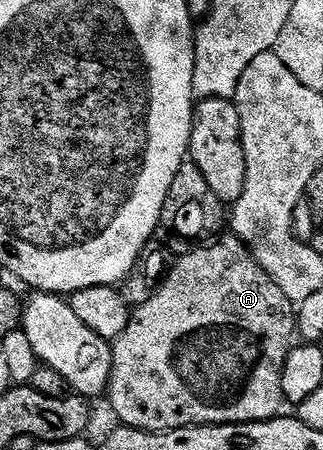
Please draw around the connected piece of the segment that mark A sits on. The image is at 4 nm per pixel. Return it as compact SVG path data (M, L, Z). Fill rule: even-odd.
M236 237L218 238L208 245L198 245L186 250L181 260L170 266L159 290L143 305L139 305L129 316L127 329L118 339L112 340L113 368L109 378L107 400L113 406L115 414L126 427L140 431L178 431L184 427L216 427L218 423L262 423L278 418L281 407L286 406L283 393L283 369L290 351L295 346L295 304L286 297L283 289L255 260L248 246Z

